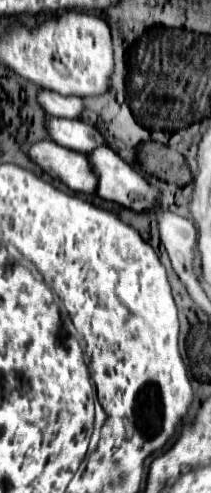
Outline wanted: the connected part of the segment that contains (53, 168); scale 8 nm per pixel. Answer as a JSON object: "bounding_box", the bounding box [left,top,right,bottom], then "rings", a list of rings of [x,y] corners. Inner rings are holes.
{"bounding_box":[28,139,96,193],"rings":[[[52,139],[34,143],[28,149],[28,157],[40,165],[50,177],[60,179],[74,193],[96,193],[94,191],[94,171],[90,171],[90,161],[86,155],[66,149]]]}

